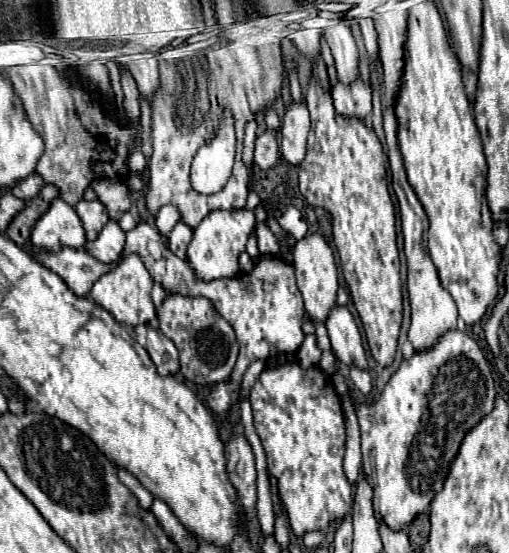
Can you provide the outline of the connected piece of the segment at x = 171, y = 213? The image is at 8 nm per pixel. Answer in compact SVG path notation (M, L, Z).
M167 205L167 207L161 207L161 209L159 209L157 219L155 219L155 225L157 225L157 229L161 231L161 235L169 235L171 229L175 227L175 223L179 223L179 221L181 221L181 219L179 219L179 211L177 211L175 207Z

